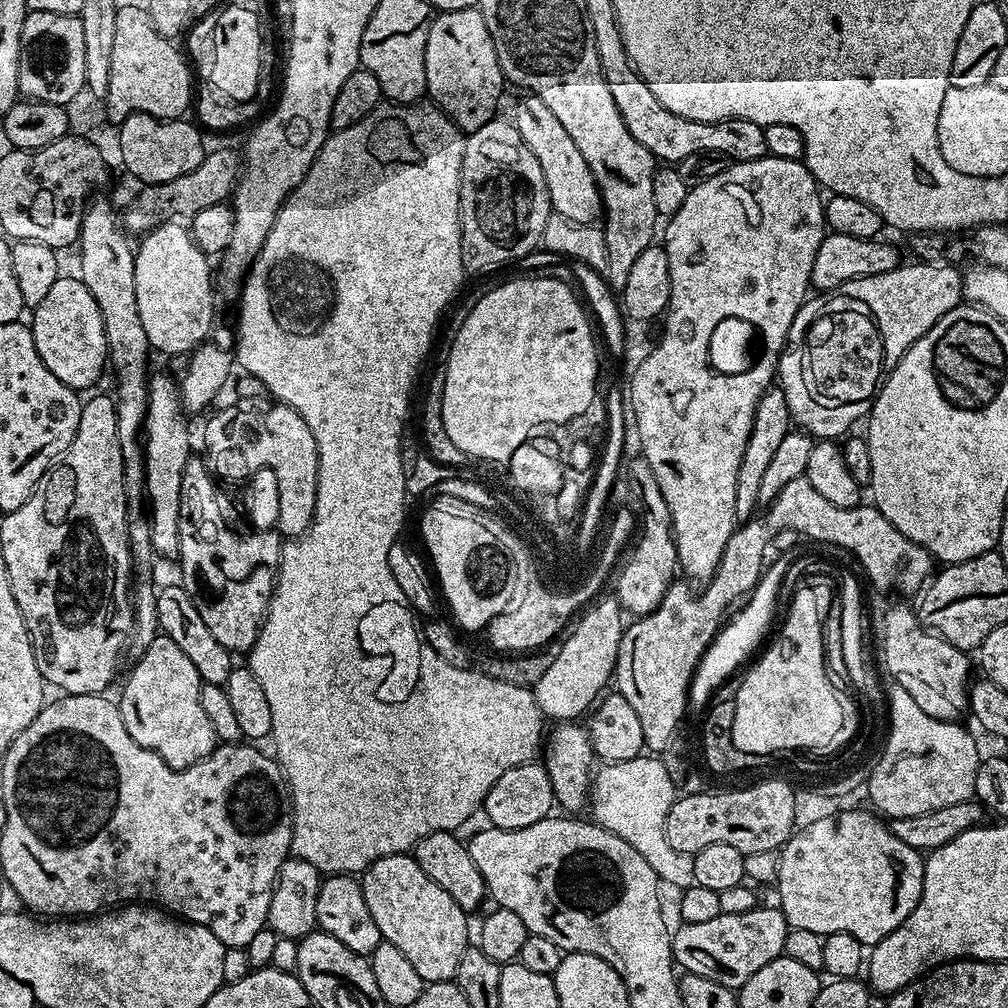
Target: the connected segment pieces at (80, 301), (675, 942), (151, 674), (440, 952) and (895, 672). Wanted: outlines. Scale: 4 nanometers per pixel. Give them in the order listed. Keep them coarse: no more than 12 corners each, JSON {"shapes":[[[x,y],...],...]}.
{"shapes":[[[61,275],[31,316],[58,382],[83,390],[106,372],[102,310]],[[776,906],[681,923],[685,973],[739,990],[784,955]],[[158,634],[118,695],[130,738],[171,768],[218,741],[190,658]],[[411,855],[360,889],[425,982],[455,981],[469,913]],[[917,609],[884,616],[884,668],[930,718],[968,706],[969,653]]]}

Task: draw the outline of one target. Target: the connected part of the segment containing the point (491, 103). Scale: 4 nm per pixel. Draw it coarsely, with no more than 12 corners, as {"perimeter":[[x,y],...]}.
{"perimeter":[[479,7],[433,15],[427,95],[470,133],[506,81]]}

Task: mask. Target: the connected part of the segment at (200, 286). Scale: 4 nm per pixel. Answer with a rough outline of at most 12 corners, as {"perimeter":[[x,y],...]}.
{"perimeter":[[183,223],[134,248],[149,349],[216,328],[213,265]]}

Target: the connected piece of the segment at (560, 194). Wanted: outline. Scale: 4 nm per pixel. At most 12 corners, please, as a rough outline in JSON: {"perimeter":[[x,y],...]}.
{"perimeter":[[542,98],[510,119],[542,166],[552,211],[596,224],[602,201],[586,158]]}

